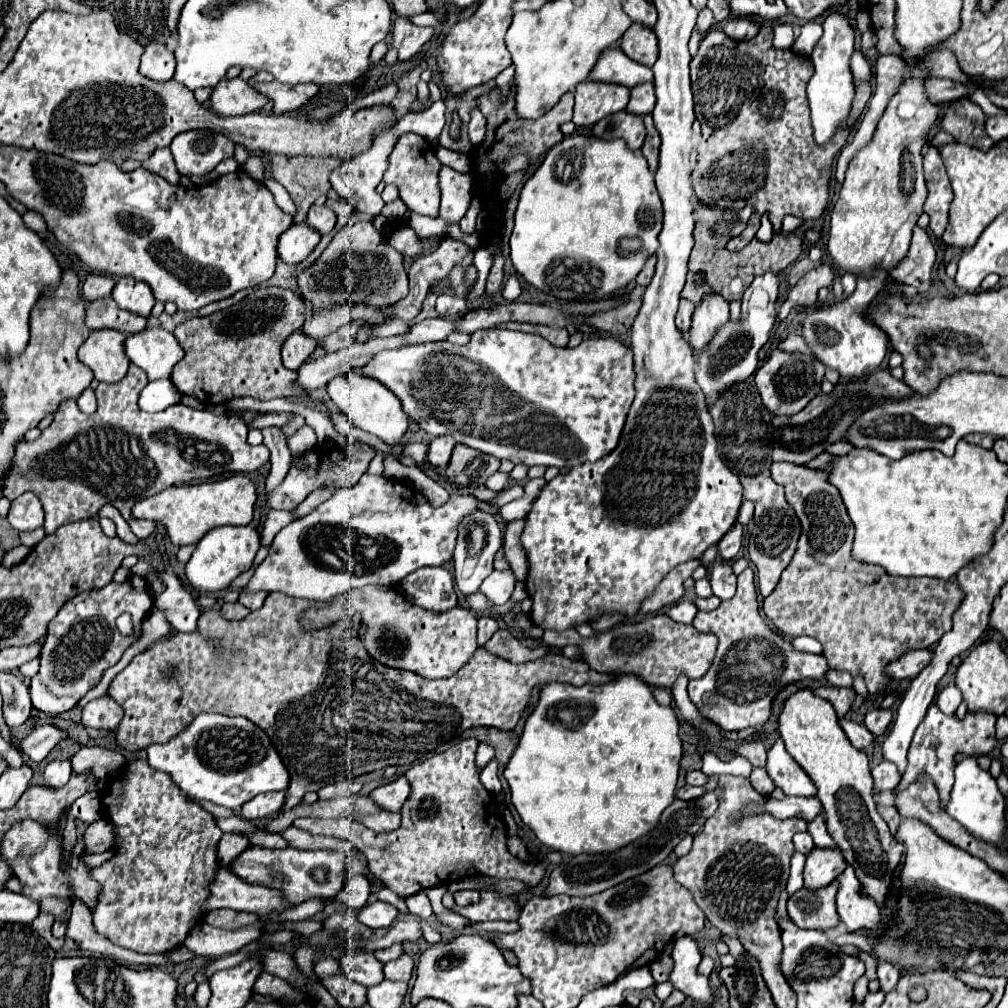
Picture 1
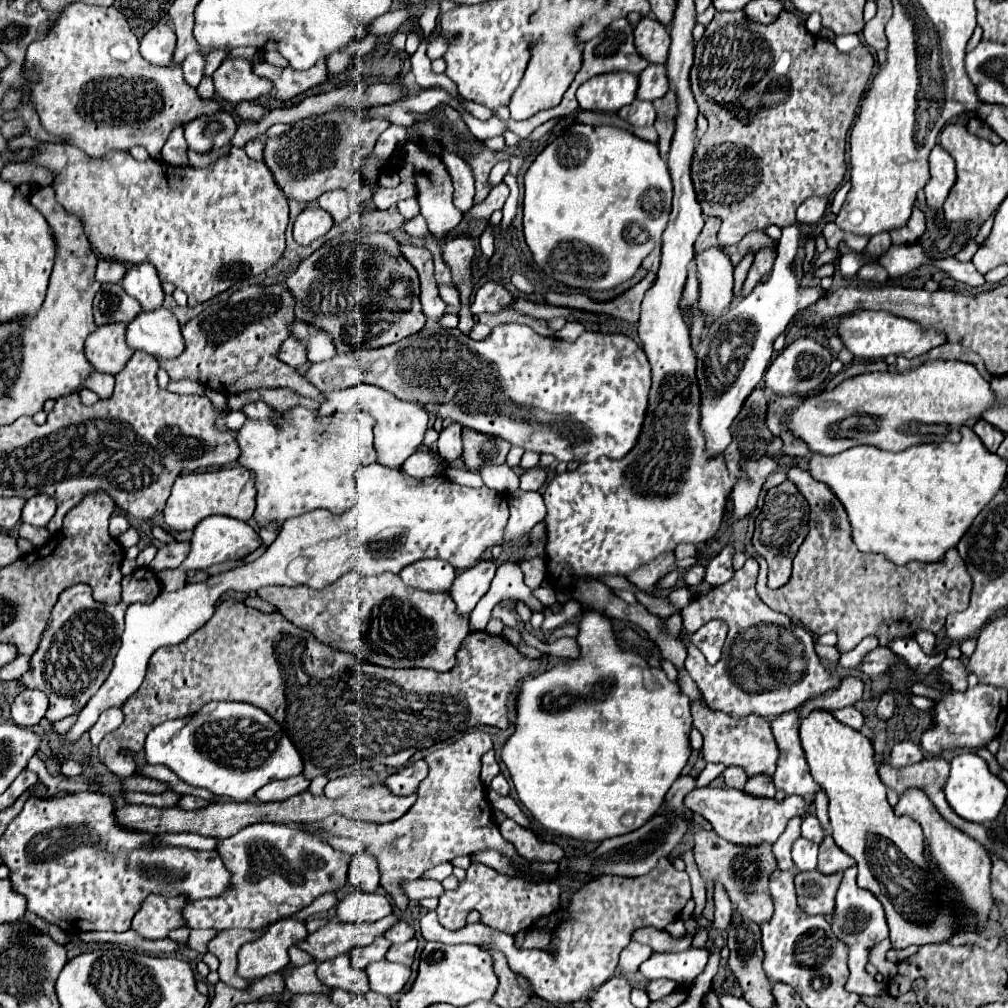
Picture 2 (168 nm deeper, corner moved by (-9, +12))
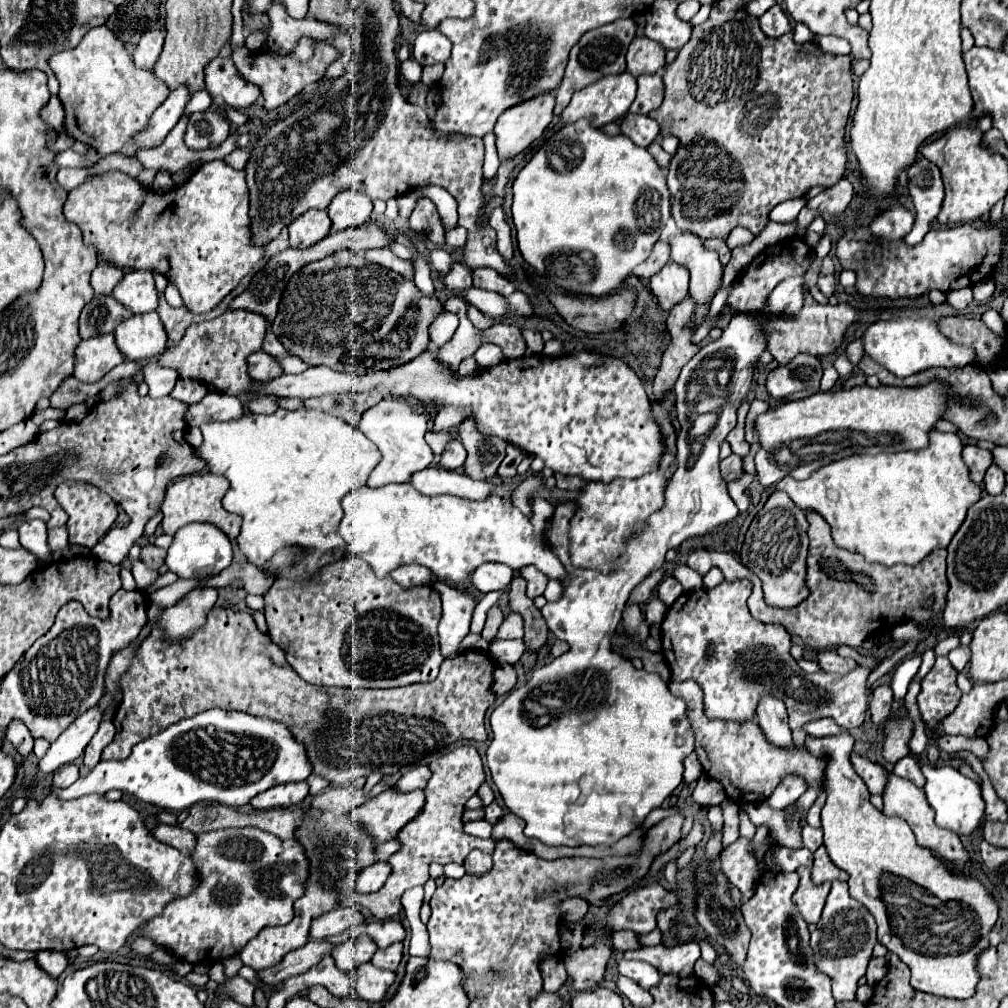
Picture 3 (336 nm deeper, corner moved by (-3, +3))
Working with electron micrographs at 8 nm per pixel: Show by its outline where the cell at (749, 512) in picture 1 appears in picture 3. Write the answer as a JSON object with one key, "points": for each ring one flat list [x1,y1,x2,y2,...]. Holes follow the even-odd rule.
{"points":[[930,432,930,446,916,452,878,454,878,456,848,456,822,466,806,480,784,476,776,488,786,492,802,510,816,510,832,528,836,546,858,552,866,562,882,562,886,566,908,564,916,566,934,548,946,548,962,526,966,512,982,498,980,484,972,482,970,470,962,460,962,440,958,434]]}

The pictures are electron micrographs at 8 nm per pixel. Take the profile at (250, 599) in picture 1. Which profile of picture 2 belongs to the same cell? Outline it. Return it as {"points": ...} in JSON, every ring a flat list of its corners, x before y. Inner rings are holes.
{"points":[[360,571,344,573,336,583,324,589,310,589,306,585,298,587,262,587,258,595,268,603,276,605,278,611,296,627,310,631,320,643,336,649,358,655,362,661,392,667,392,669,414,669,426,667,434,671,448,671,456,663,456,651,460,649,462,639,470,633,468,619,456,615,456,605,448,593,428,593,414,587,406,587,400,575,384,573,364,577]]}

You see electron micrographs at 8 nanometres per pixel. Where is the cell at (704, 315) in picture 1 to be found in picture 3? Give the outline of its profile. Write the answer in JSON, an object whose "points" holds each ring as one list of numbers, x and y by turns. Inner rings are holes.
{"points":[[694,234,670,238,672,260,690,272,690,296,696,304,710,304,722,282,722,264,716,252,704,250]]}

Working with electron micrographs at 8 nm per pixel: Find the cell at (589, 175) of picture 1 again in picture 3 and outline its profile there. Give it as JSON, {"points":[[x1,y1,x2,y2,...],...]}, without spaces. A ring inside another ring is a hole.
{"points":[[586,120,560,128,520,170,512,188,512,216,524,260,556,286,594,298,612,294,650,256,654,242,660,238,662,222,670,216,666,178,652,154,636,146,628,136,606,136]]}

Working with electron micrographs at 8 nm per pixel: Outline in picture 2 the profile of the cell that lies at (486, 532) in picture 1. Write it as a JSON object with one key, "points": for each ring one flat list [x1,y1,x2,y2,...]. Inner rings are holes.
{"points":[[478,561,474,567,470,567,468,571,460,573,454,579,454,583,450,587,450,595,454,591,456,611,464,619,470,617,476,603,490,589,490,581,494,579,494,573,496,573,496,565,492,561]]}

